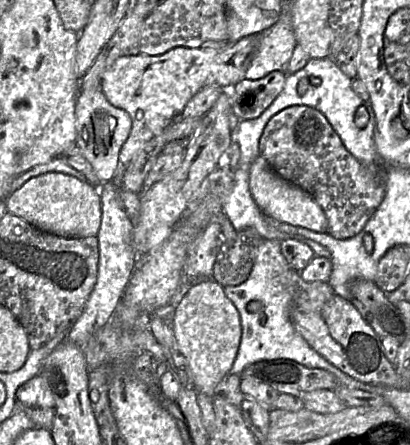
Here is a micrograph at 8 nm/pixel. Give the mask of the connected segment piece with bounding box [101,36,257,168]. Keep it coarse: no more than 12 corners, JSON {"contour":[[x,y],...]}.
{"contour":[[256,36],[119,57],[109,102],[132,120],[122,168],[210,84],[244,80]]}

